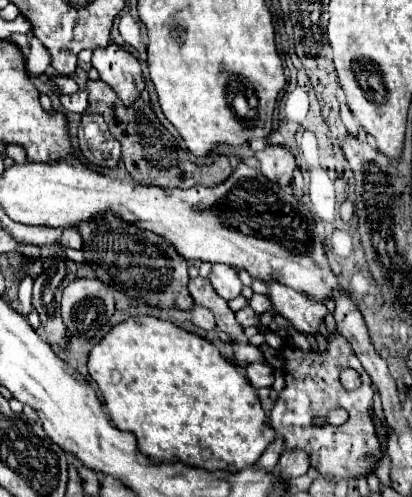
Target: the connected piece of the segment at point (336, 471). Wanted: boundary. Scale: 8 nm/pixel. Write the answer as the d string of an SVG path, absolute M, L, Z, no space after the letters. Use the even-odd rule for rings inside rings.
M336 332L334 336L330 336L326 352L304 354L298 348L286 348L284 350L284 366L286 366L286 388L280 392L280 396L274 404L274 410L270 414L270 426L284 438L286 448L306 450L310 454L310 466L314 466L328 480L340 480L340 478L354 480L358 476L366 476L374 468L374 462L380 456L380 442L378 442L374 424L368 416L368 406L372 404L374 390L372 390L372 382L368 380L360 360L356 360L356 356L352 356L352 348L348 348L348 342ZM344 368L354 368L360 374L360 382L362 382L360 388L346 390L340 384L340 372ZM332 408L344 408L350 414L350 418L342 426L328 424L328 412Z

